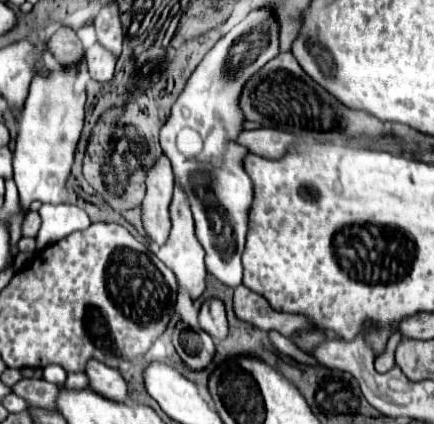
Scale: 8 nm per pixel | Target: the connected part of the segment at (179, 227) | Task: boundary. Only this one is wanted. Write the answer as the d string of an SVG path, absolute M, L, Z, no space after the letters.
M175 185L175 193L173 193L173 201L171 201L171 221L173 221L173 229L171 229L171 235L169 235L169 241L159 248L159 251L155 253L177 277L181 289L189 295L191 301L199 299L205 291L205 263L203 263L203 247L201 243L197 243L197 237L195 237L195 223L193 223L193 215L191 215L191 207L189 207L189 199L185 197L185 193L177 193L181 191L181 185Z

